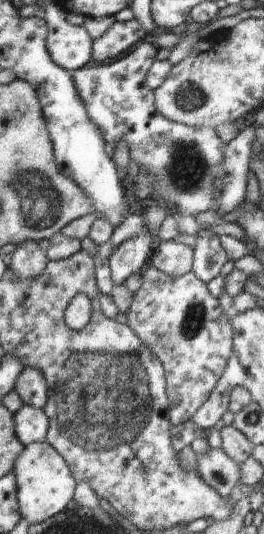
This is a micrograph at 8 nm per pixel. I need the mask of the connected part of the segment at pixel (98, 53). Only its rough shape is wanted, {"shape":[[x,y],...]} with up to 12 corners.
{"shape":[[136,19],[114,22],[92,42],[91,62],[104,64],[147,39]]}

